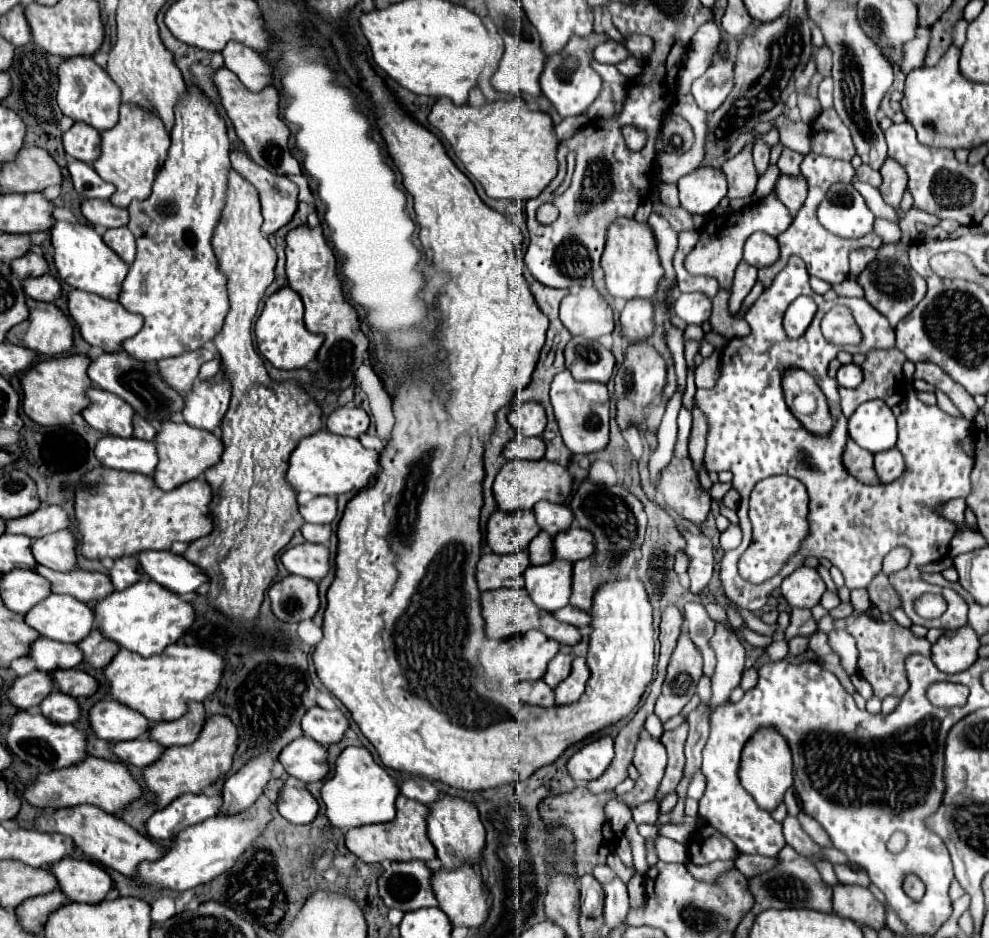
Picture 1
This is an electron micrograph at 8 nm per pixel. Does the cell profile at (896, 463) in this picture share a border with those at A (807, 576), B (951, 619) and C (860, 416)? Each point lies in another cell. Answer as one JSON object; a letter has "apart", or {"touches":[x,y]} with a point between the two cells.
{"A":"apart","B":{"touches":[904,467]},"C":{"touches":[884,450]}}

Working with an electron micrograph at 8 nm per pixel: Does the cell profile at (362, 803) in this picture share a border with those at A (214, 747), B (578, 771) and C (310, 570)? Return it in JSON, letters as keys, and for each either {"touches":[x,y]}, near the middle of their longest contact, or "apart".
{"A":"apart","B":"apart","C":"apart"}

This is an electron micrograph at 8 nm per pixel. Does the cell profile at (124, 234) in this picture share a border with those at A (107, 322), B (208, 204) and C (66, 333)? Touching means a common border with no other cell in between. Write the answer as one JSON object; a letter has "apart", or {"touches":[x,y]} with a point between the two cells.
{"A":"apart","B":{"touches":[135,243]},"C":"apart"}

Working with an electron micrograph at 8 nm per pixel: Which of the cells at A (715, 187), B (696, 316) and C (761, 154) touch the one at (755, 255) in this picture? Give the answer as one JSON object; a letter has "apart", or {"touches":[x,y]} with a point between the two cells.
{"A":"apart","B":"apart","C":"apart"}

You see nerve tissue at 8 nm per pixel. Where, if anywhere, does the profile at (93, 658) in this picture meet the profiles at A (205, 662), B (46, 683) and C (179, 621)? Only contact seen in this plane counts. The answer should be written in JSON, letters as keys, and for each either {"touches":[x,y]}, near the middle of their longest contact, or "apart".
{"A":{"touches":[112,658]},"B":"apart","C":{"touches":[105,637]}}

